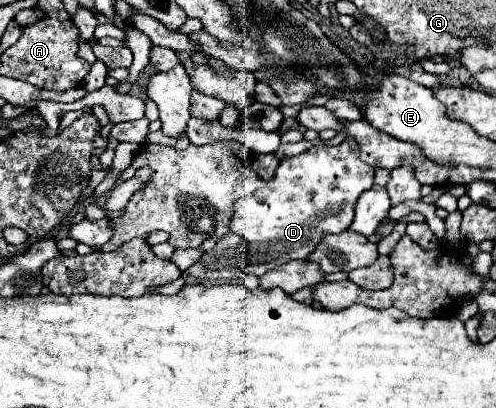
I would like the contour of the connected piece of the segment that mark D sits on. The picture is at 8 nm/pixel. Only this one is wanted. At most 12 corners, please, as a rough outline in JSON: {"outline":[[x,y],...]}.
{"outline":[[355,138],[283,158],[187,284],[307,260],[375,170]]}

